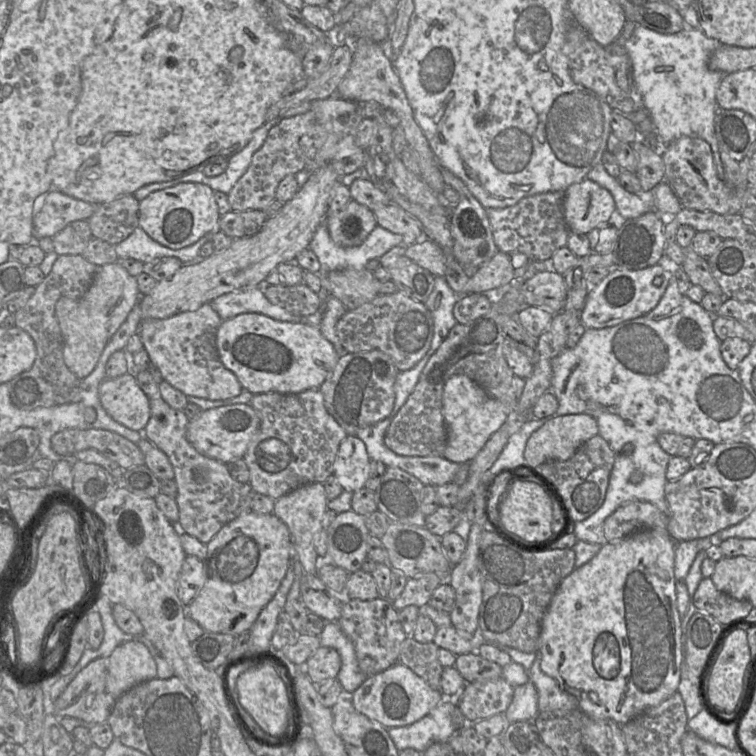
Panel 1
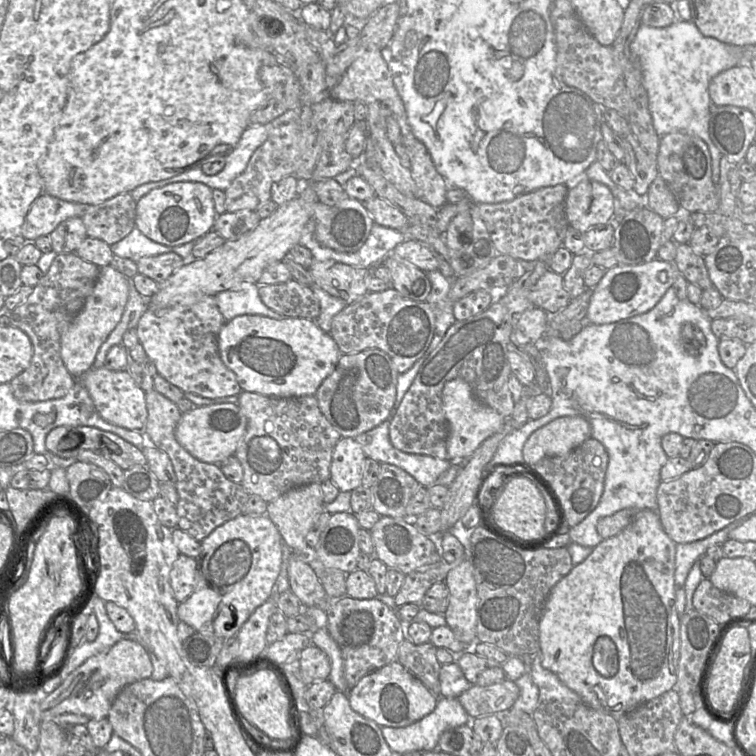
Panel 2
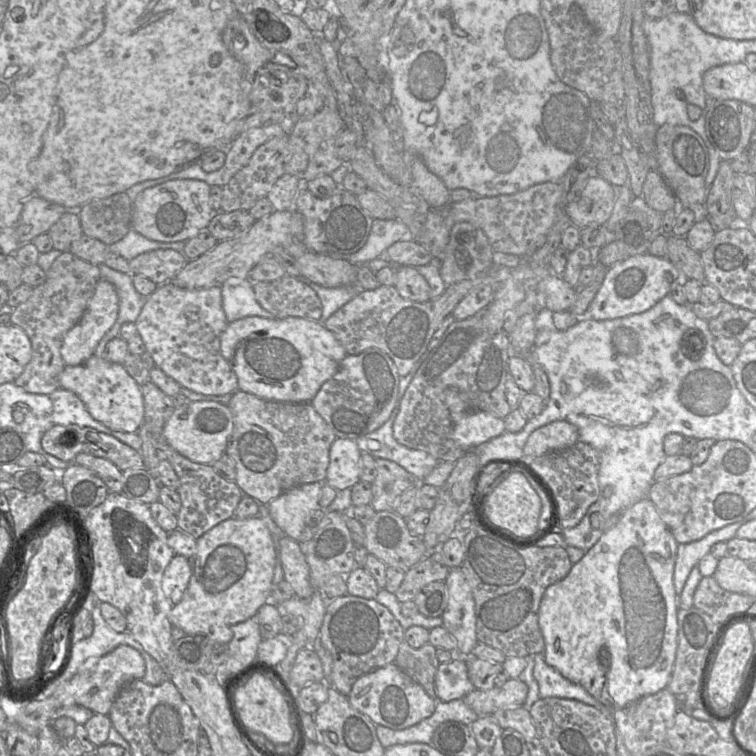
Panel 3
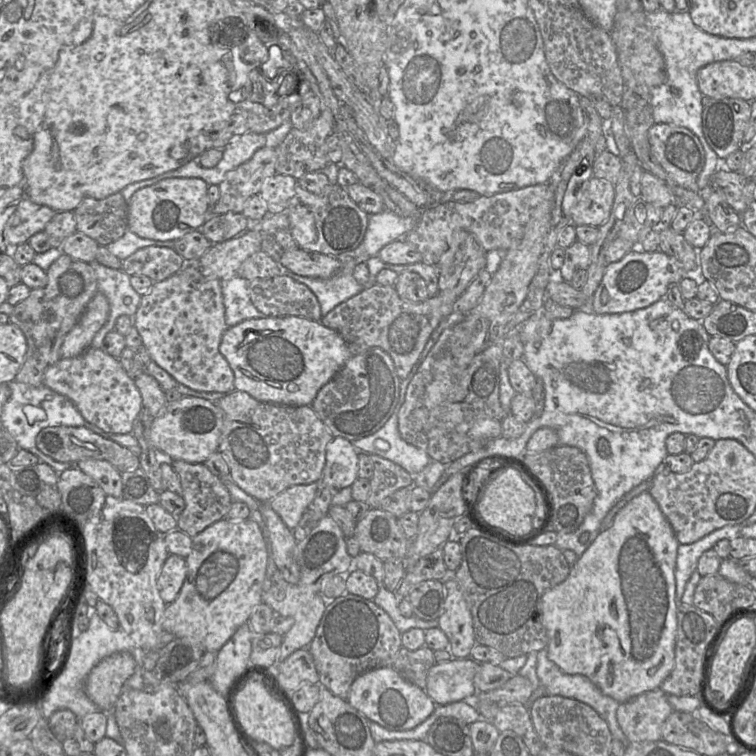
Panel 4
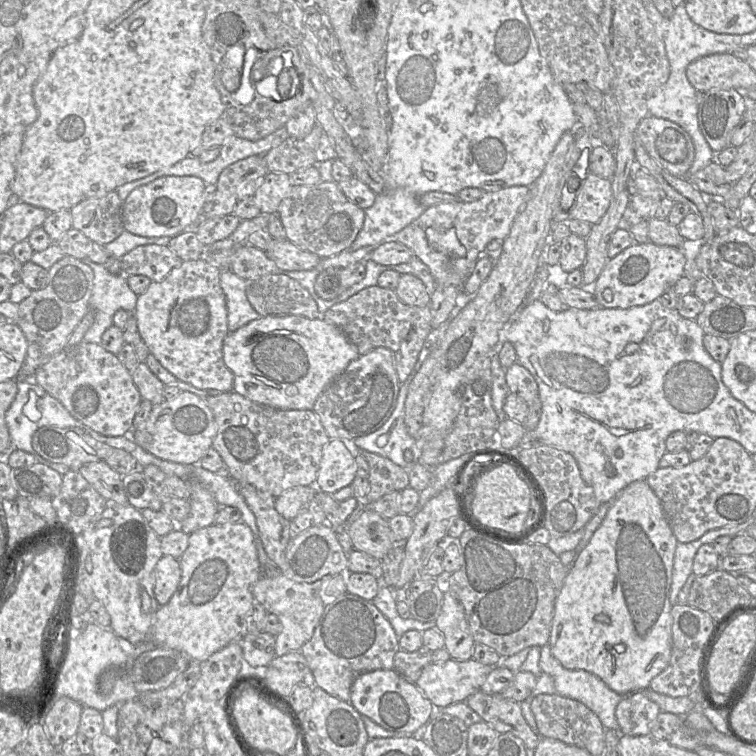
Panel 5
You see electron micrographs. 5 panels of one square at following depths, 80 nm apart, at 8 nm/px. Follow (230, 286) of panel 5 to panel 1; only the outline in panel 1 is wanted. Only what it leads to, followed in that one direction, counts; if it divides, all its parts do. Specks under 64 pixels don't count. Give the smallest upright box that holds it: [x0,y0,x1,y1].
[210,285,323,327]

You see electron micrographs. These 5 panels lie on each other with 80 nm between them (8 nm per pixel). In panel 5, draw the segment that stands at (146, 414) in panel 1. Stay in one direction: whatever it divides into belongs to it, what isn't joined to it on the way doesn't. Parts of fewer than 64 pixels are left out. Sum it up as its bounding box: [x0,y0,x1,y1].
[33,341,142,436]

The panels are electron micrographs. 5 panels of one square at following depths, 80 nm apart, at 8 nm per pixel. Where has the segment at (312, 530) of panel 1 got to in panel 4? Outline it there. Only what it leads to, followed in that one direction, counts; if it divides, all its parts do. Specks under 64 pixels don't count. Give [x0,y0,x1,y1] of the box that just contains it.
[268,481,320,530]

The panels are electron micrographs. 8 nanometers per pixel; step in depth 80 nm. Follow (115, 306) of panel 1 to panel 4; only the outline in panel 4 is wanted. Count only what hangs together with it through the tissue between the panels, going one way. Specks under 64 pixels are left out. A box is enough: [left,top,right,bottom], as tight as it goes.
[60,292,110,358]

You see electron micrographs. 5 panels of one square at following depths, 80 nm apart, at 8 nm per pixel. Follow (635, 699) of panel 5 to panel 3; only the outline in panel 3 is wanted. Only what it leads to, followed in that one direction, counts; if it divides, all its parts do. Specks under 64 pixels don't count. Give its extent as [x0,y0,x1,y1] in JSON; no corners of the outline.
[613,688,678,755]

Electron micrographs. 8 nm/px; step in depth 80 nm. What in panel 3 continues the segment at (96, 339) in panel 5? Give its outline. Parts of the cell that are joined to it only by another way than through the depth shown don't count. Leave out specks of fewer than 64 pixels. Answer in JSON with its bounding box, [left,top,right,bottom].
[94,264,144,356]

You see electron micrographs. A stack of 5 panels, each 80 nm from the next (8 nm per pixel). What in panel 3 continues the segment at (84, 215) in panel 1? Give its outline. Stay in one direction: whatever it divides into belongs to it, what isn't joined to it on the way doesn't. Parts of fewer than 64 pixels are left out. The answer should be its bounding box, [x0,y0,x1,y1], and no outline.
[17,195,66,244]

